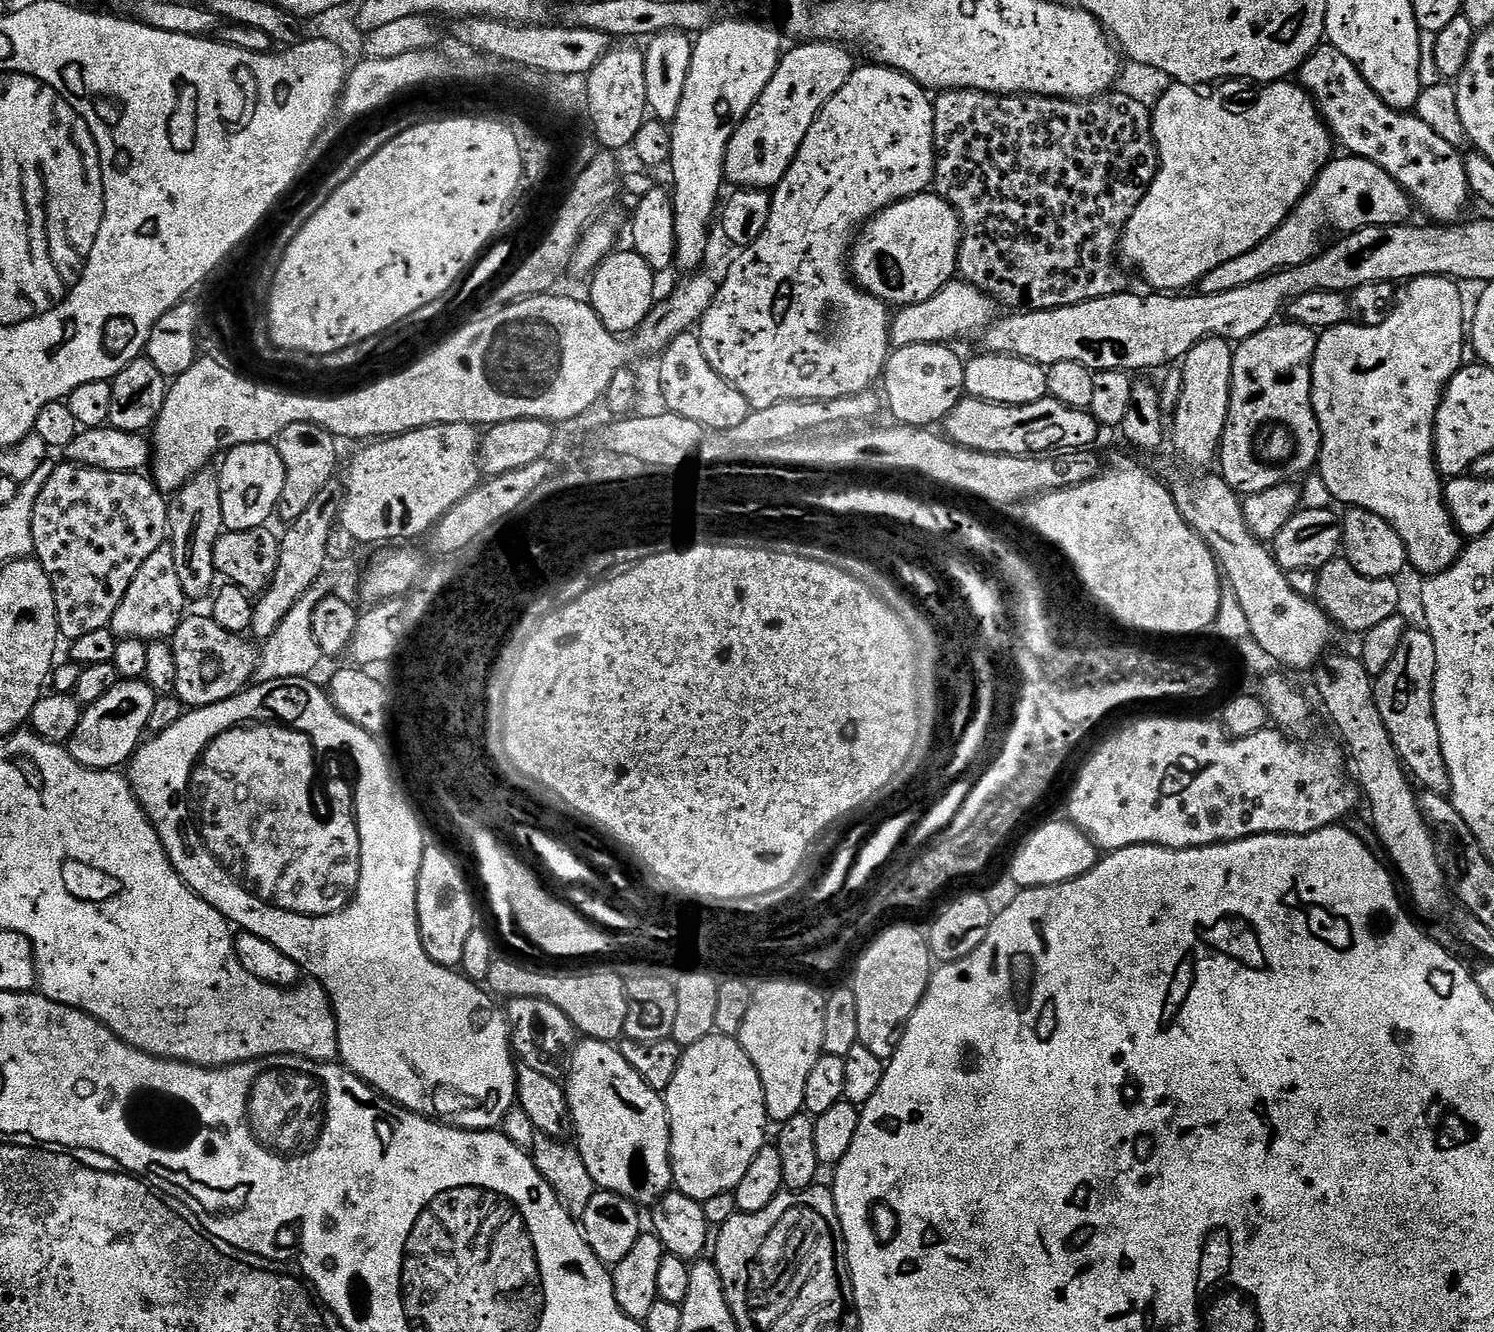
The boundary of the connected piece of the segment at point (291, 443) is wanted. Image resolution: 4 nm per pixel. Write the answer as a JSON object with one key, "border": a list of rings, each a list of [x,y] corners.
{"border":[[[306,422],[286,426],[286,430],[282,430],[282,434],[276,437],[274,446],[286,470],[286,482],[282,486],[282,498],[278,509],[279,519],[291,522],[306,514],[306,510],[310,510],[318,494],[322,494],[322,490],[333,483],[332,475],[336,472],[336,444],[337,437],[331,432]]]}

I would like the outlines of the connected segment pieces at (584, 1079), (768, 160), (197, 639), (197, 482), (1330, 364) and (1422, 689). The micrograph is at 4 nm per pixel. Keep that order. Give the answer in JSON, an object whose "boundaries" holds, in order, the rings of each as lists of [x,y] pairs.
{"boundaries":[[[[581,1039],[572,1051],[570,1067],[566,1072],[566,1091],[572,1111],[574,1144],[580,1149],[582,1162],[586,1162],[586,1170],[590,1170],[590,1178],[594,1178],[597,1189],[622,1194],[638,1206],[655,1206],[667,1192],[673,1191],[670,1118],[664,1097],[647,1084],[642,1074],[626,1062],[626,1058],[622,1058],[615,1043]]],[[[800,42],[797,45],[797,48],[792,48],[789,52],[787,49],[781,55],[774,78],[770,78],[766,90],[762,90],[756,105],[750,110],[750,114],[746,114],[734,138],[730,138],[724,163],[724,175],[729,185],[736,188],[775,189],[794,162],[810,126],[814,126],[826,102],[830,102],[830,98],[838,94],[842,86],[846,86],[846,82],[858,67],[858,61],[848,53],[851,51],[839,42]]],[[[211,615],[191,616],[180,621],[170,640],[176,662],[174,694],[189,709],[205,708],[237,696],[249,687],[256,674],[258,648],[255,643],[247,644],[243,635],[222,630]]],[[[205,470],[189,480],[171,497],[168,515],[170,543],[178,566],[178,582],[182,582],[182,590],[189,601],[200,600],[213,591],[218,580],[214,566],[214,546],[225,531],[219,475],[215,471]]],[[[1420,276],[1407,281],[1395,301],[1390,318],[1382,326],[1370,326],[1363,322],[1345,322],[1325,328],[1316,341],[1316,353],[1312,363],[1312,405],[1320,427],[1320,458],[1318,473],[1330,490],[1333,501],[1341,502],[1352,508],[1365,508],[1368,512],[1378,514],[1402,538],[1406,546],[1409,565],[1424,572],[1425,577],[1437,576],[1456,563],[1462,551],[1462,535],[1453,520],[1452,513],[1445,504],[1445,485],[1442,483],[1440,469],[1436,467],[1436,415],[1440,409],[1440,399],[1444,390],[1454,378],[1454,374],[1465,363],[1464,344],[1466,348],[1466,318],[1464,322],[1464,296],[1460,293],[1461,285],[1450,276]]],[[[1423,627],[1415,628],[1405,632],[1394,658],[1375,681],[1376,705],[1411,779],[1421,789],[1448,796],[1452,790],[1452,778],[1442,754],[1432,697],[1436,673],[1434,638]]]]}

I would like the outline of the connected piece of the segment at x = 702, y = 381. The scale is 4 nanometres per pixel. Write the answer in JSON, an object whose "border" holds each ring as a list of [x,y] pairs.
{"border":[[[695,331],[683,332],[678,338],[672,340],[670,346],[659,357],[660,360],[660,392],[664,395],[663,407],[674,414],[682,414],[682,418],[690,418],[690,422],[702,422],[702,426],[713,428],[715,432],[731,434],[752,412],[752,408],[742,398],[742,394],[714,366],[706,359],[706,353],[702,351],[702,342]]]}

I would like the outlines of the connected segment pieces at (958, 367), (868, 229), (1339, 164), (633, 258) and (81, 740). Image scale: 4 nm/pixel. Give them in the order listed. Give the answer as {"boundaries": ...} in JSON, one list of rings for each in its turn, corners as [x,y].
{"boundaries":[[[[919,344],[918,346],[902,346],[895,349],[888,357],[888,365],[884,367],[882,377],[882,396],[886,401],[886,408],[892,411],[897,425],[905,428],[931,429],[939,425],[958,406],[958,402],[965,399],[964,365],[965,361],[955,352],[955,347],[948,344]]],[[[935,194],[911,196],[880,212],[864,225],[850,253],[850,271],[865,292],[877,296],[889,306],[926,302],[926,298],[934,298],[934,294],[957,275],[961,241],[960,215],[942,197]]],[[[1344,154],[1341,157],[1341,160],[1329,160],[1312,183],[1310,191],[1285,218],[1282,226],[1278,226],[1278,230],[1270,234],[1270,238],[1266,238],[1246,254],[1230,258],[1230,262],[1222,262],[1222,266],[1210,270],[1210,274],[1200,279],[1199,295],[1226,294],[1226,290],[1238,290],[1238,286],[1258,282],[1271,272],[1302,266],[1319,256],[1337,234],[1357,232],[1363,228],[1381,228],[1387,224],[1403,224],[1411,217],[1408,215],[1412,208],[1414,212],[1412,197],[1397,180],[1386,174],[1386,170],[1382,170],[1374,162],[1363,160],[1361,156]]],[[[635,250],[628,252],[613,251],[612,255],[606,257],[590,276],[592,289],[589,290],[587,299],[593,310],[598,314],[600,321],[617,334],[624,332],[635,333],[644,319],[652,313],[657,303],[656,280],[657,273]]],[[[125,679],[116,684],[106,698],[91,705],[81,715],[78,730],[70,741],[72,757],[87,768],[116,770],[127,765],[145,739],[150,714],[154,714],[157,699],[158,694],[143,679]]]]}

